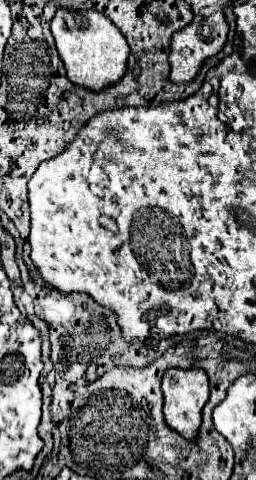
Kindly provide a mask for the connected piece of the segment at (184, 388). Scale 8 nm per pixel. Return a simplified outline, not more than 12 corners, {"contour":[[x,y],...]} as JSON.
{"contour":[[199,367],[163,373],[165,421],[195,439],[209,399]]}

